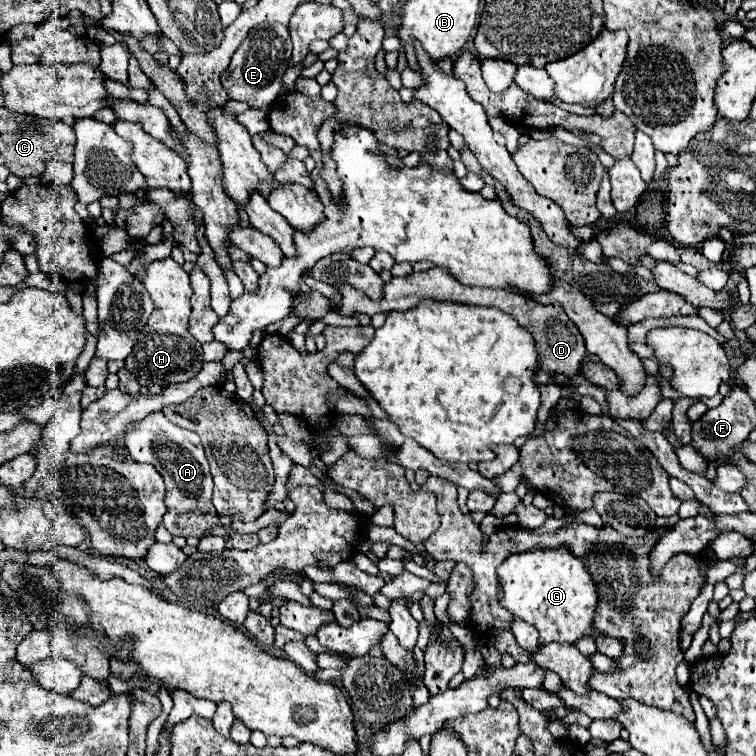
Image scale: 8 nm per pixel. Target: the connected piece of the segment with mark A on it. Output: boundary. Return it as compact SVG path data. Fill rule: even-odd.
M162 412L148 414L138 422L138 428L126 434L126 446L136 462L150 462L166 482L166 506L164 526L172 536L196 536L210 534L212 528L222 526L220 516L212 506L212 474L206 460L200 436L196 432L178 428Z

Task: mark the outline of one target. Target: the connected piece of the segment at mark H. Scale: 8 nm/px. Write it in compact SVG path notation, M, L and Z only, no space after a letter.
M172 258L154 260L146 268L146 278L142 282L150 292L150 298L154 300L158 312L152 312L146 328L142 328L142 332L138 334L138 342L126 358L124 368L136 376L140 386L148 388L152 394L160 394L166 386L186 382L202 370L202 346L198 340L194 340L194 336L188 330L192 314L192 288L184 268Z

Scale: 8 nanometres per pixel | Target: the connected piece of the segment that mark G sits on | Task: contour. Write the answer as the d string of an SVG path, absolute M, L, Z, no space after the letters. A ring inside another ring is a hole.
M564 544L562 548L534 548L508 556L500 568L498 578L502 586L500 604L516 618L536 626L540 642L578 642L594 622L598 606L598 588L582 558L574 556Z

